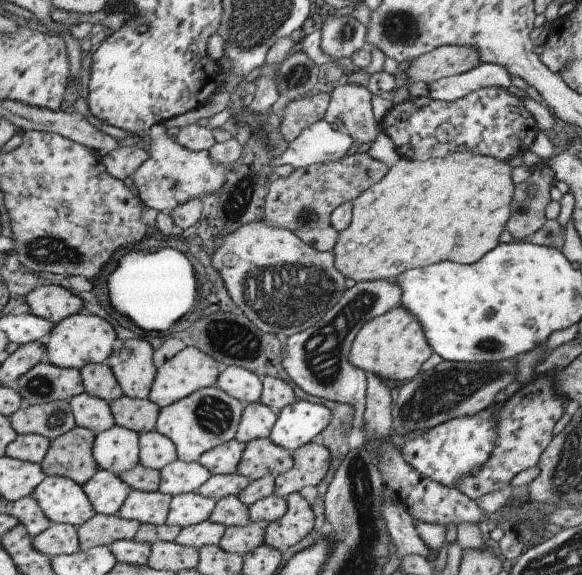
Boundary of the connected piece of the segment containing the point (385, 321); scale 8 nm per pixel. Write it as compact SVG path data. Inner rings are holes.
M398 306L362 325L350 344L349 362L365 372L376 374L383 381L387 379L392 379L392 381L410 381L421 371L420 365L430 357L431 352L431 347L426 343L426 338L419 321L410 312L407 312L406 308Z

